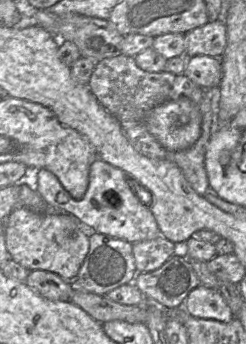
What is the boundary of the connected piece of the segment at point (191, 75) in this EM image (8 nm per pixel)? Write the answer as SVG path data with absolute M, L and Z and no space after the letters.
M207 55L188 57L183 74L202 89L217 88L222 78L220 58Z

